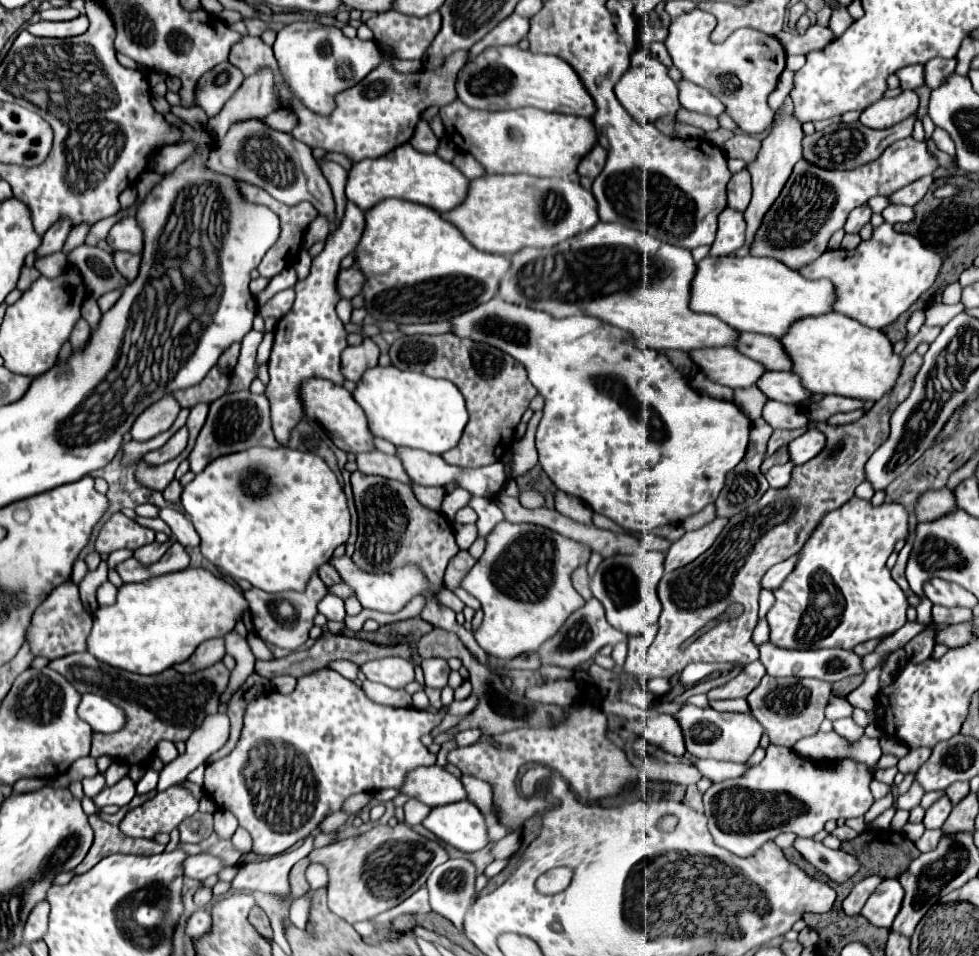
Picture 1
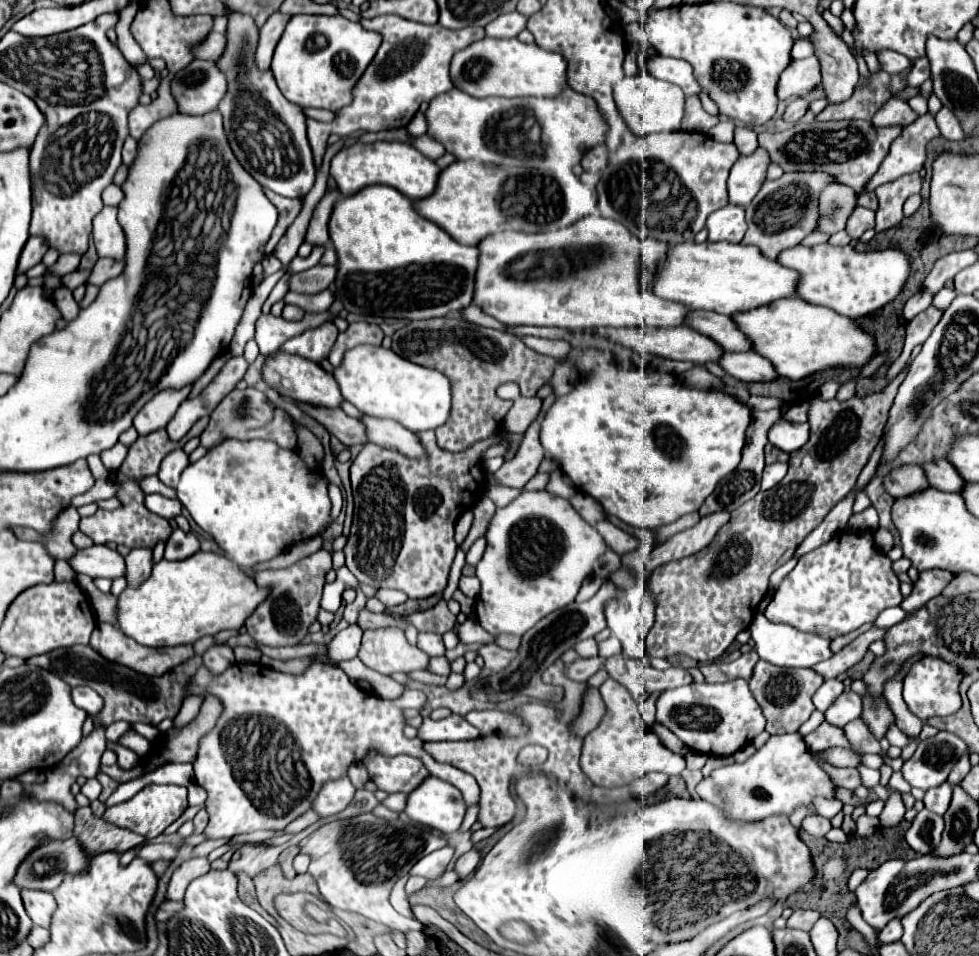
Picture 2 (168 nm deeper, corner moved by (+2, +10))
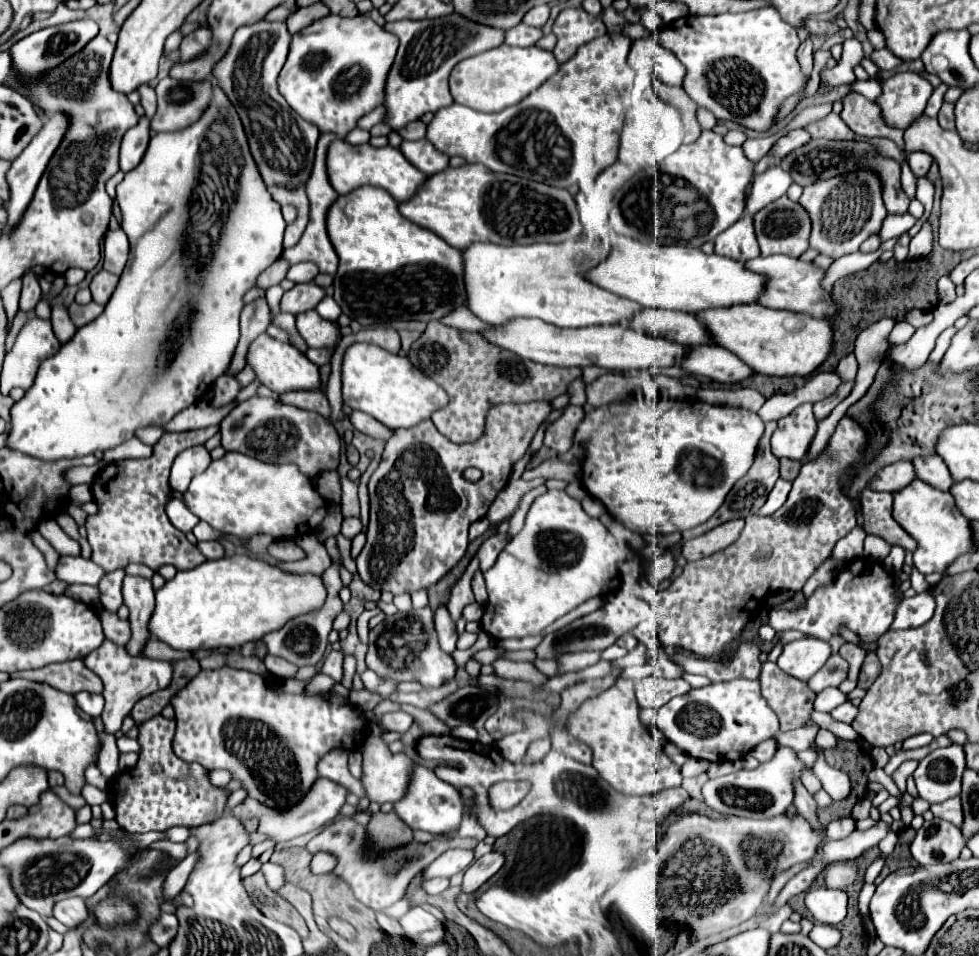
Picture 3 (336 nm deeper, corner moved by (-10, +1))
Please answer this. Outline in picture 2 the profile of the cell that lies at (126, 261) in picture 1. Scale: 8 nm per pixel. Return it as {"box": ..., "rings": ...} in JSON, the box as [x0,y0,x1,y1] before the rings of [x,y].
{"box":[89,258,125,286],"rings":[[[99,258],[97,264],[93,266],[93,274],[89,278],[89,284],[103,286],[107,280],[117,278],[123,272],[125,260],[113,260],[113,258]]]}

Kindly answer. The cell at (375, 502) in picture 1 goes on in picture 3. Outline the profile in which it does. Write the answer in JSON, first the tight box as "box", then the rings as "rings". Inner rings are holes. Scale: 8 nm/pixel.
{"box":[355,401,551,595],"rings":[[[549,401],[533,403],[501,403],[487,411],[485,431],[473,443],[453,443],[437,431],[431,419],[421,421],[411,429],[395,429],[387,441],[383,461],[369,481],[371,519],[367,527],[367,543],[355,559],[361,579],[377,591],[391,591],[393,595],[427,589],[437,583],[467,551],[467,529],[473,521],[485,517],[489,505],[497,493],[507,485],[513,465],[525,455],[539,425],[551,415]],[[477,467],[483,471],[483,479],[469,483],[463,479],[463,469]]]}

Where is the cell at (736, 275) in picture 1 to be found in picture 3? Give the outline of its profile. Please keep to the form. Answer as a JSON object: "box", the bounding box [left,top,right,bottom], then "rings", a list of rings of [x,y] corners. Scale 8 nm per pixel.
{"box":[585,235,765,313],"rings":[[[611,235],[611,253],[597,267],[585,273],[585,279],[641,307],[673,309],[695,313],[707,307],[731,307],[737,303],[755,303],[765,277],[747,271],[741,261],[719,255],[705,255],[695,247],[643,243],[625,235]]]}

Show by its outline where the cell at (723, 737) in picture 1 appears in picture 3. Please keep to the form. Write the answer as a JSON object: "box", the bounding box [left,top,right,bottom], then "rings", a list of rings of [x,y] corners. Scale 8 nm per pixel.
{"box":[655,679,779,761],"rings":[[[733,679],[691,689],[657,711],[655,727],[687,755],[705,761],[737,761],[757,743],[779,733],[779,719],[759,691],[759,681]]]}

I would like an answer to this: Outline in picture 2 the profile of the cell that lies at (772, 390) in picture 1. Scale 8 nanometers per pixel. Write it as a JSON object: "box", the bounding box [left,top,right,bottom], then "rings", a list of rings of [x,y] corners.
{"box":[719,352,779,382],"rings":[[[727,352],[723,362],[719,362],[727,374],[743,382],[773,382],[779,378],[775,366],[767,362],[767,358],[751,352],[751,354],[731,354]]]}

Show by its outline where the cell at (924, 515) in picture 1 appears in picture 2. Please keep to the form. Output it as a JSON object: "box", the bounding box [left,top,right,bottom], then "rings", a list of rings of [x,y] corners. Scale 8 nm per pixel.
{"box":[885,466,931,498],"rings":[[[899,466],[895,468],[887,478],[885,478],[885,488],[887,492],[893,496],[893,498],[907,498],[907,496],[913,496],[913,494],[919,494],[923,490],[927,490],[931,484],[927,482],[927,476],[925,476],[925,470],[921,466]]]}

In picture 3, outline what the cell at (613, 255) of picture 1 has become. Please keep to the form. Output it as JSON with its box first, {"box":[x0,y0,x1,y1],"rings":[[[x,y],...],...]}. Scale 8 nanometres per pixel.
{"box":[461,241,639,327],"rings":[[[567,241],[567,243],[533,243],[533,245],[495,245],[471,243],[461,251],[465,275],[465,305],[489,325],[501,325],[513,317],[537,317],[557,327],[621,325],[639,309],[637,303],[599,289],[585,281],[581,273],[595,267],[609,253],[607,243]]]}

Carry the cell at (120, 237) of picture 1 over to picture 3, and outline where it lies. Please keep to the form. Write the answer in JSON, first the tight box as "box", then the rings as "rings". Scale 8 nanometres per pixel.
{"box":[103,229,129,275],"rings":[[[123,229],[107,231],[105,235],[105,249],[103,249],[103,269],[109,273],[121,275],[129,257],[129,241]]]}

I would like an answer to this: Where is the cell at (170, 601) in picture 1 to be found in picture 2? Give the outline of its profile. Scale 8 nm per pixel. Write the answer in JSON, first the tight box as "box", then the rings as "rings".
{"box":[117,552,267,648],"rings":[[[197,552],[179,562],[161,560],[139,586],[127,586],[117,596],[117,628],[141,646],[163,648],[193,644],[221,630],[239,630],[255,606],[267,598],[267,590],[255,586],[229,558],[215,552]]]}

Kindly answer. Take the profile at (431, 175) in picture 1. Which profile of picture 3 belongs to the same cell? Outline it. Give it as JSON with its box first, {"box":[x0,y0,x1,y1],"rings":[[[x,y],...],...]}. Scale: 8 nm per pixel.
{"box":[327,139,427,201],"rings":[[[333,139],[327,147],[327,177],[331,187],[345,195],[361,185],[373,185],[385,189],[395,201],[407,201],[411,195],[415,195],[417,187],[427,177],[417,167],[413,167],[399,149],[387,145],[387,147],[371,147],[367,145],[349,145],[343,139]]]}

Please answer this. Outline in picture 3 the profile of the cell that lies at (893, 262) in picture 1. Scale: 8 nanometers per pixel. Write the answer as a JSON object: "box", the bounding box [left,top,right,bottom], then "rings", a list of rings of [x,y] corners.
{"box":[745,255,833,317],"rings":[[[769,255],[769,257],[757,257],[745,261],[745,267],[749,271],[761,273],[767,277],[763,293],[759,295],[759,305],[769,307],[769,309],[785,309],[785,311],[797,311],[797,313],[807,313],[813,317],[827,315],[827,311],[833,311],[833,303],[829,301],[831,295],[821,289],[821,279],[825,275],[823,269],[815,267],[813,263],[805,263],[799,259],[791,259],[785,255]]]}

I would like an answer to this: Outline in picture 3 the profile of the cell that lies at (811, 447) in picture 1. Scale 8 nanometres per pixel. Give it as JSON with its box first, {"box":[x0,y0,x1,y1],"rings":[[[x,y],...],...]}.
{"box":[771,403,817,459],"rings":[[[813,403],[799,405],[793,413],[779,419],[779,427],[771,435],[771,453],[775,457],[803,459],[811,439],[817,431],[817,419],[813,415]]]}

